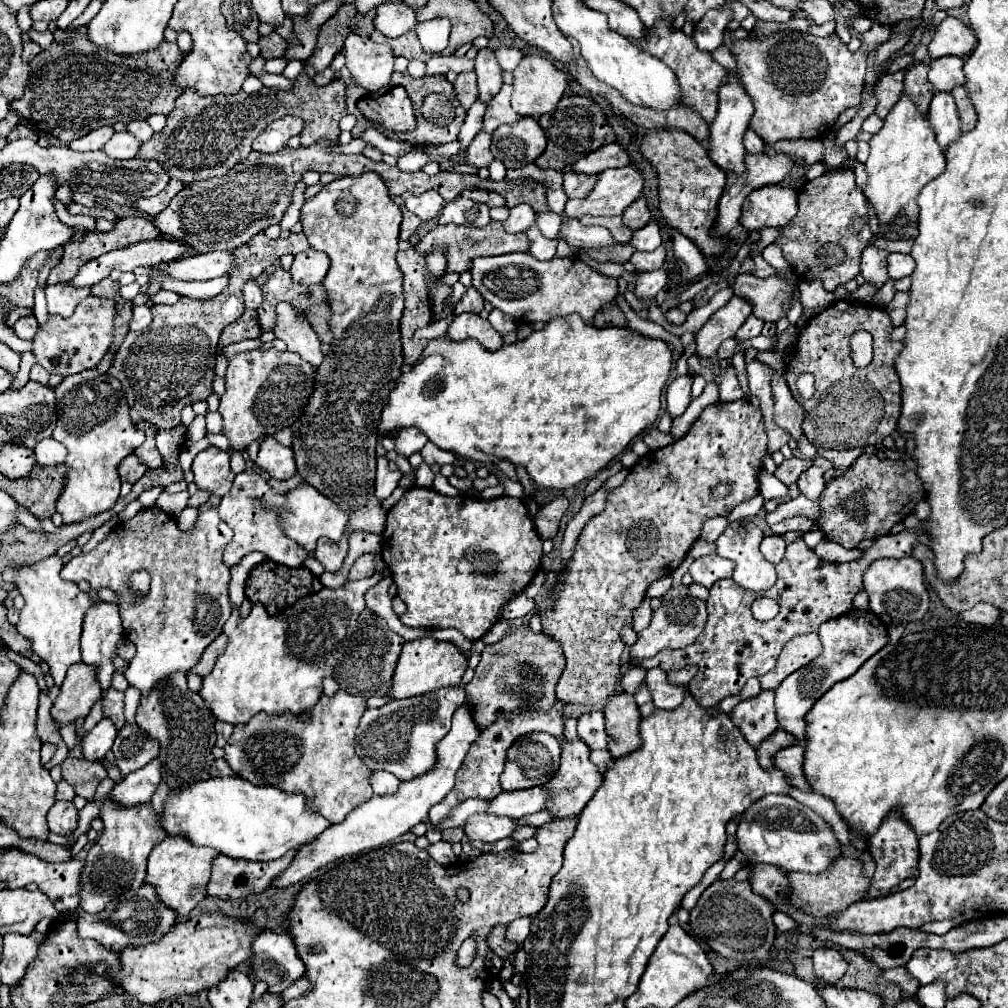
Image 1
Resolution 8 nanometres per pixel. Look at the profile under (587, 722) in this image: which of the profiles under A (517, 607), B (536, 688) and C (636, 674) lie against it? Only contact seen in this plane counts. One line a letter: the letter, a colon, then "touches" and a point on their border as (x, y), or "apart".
A: apart
B: apart
C: apart

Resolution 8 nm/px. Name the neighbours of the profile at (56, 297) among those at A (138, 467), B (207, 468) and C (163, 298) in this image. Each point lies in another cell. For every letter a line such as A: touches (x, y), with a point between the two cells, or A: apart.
A: apart
B: apart
C: apart

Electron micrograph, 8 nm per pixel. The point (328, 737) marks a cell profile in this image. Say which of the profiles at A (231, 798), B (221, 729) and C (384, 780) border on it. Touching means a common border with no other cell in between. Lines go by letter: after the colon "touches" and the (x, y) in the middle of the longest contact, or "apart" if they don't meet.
A: touches (287, 793)
B: touches (228, 736)
C: touches (370, 782)

